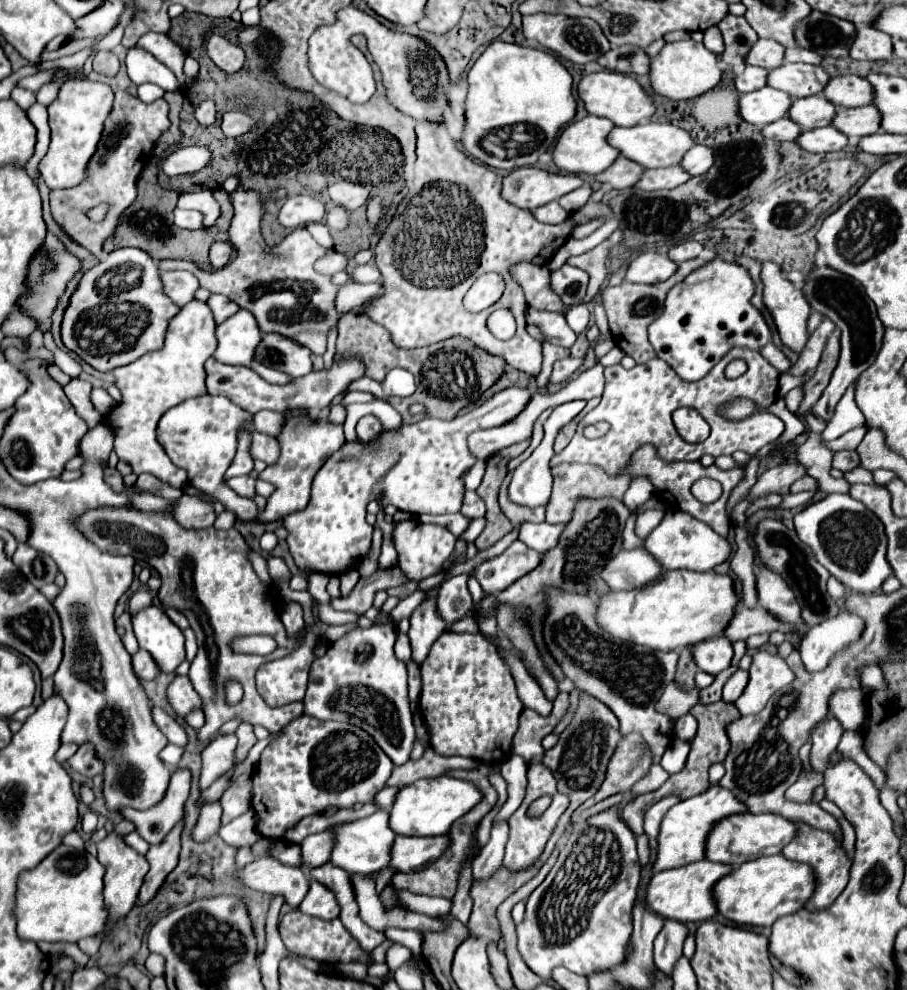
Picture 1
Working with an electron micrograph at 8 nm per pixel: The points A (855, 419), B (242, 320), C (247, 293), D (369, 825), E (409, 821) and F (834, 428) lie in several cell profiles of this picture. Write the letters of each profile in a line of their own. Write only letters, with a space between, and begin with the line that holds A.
A F
B
C
D
E

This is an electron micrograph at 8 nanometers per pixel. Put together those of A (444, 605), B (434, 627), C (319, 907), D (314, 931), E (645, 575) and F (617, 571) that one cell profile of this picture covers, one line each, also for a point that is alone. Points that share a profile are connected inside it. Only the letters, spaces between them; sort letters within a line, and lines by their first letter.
A
B
C
D
E F

